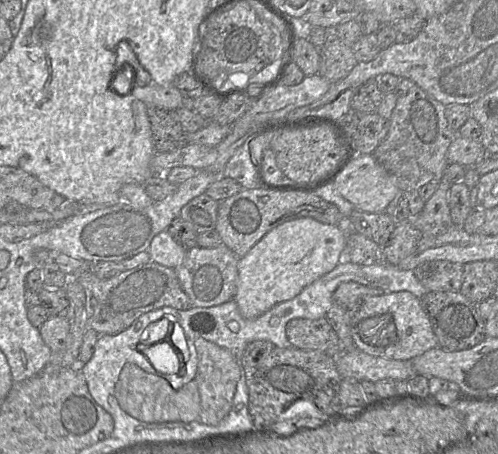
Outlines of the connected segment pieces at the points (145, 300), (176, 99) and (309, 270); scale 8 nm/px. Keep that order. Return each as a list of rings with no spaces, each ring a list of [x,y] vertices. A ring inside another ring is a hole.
[[[153,261],[131,270],[124,270],[109,279],[100,279],[91,271],[86,271],[77,281],[85,292],[87,328],[95,330],[99,335],[118,334],[142,314],[152,310],[162,307],[188,310],[192,307],[190,298],[180,285],[176,270]]]
[[[153,80],[145,86],[136,86],[134,81],[134,88],[132,95],[142,101],[147,108],[157,107],[165,110],[176,110],[182,107],[183,95],[174,86],[160,86]]]
[[[310,217],[284,222],[266,233],[238,261],[238,283],[233,297],[245,319],[255,319],[276,304],[296,297],[304,288],[332,271],[343,259],[346,233]]]

